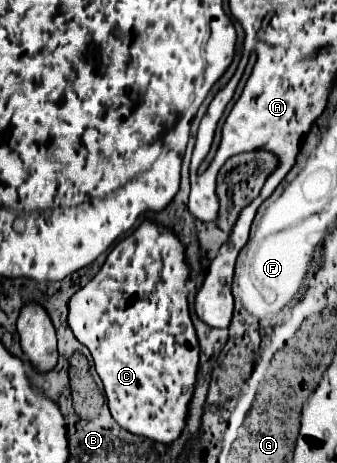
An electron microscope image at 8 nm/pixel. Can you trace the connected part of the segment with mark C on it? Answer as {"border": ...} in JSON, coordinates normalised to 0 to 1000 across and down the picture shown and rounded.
{"border":[[[427,479],[344,527],[297,587],[202,648],[202,704],[273,765],[338,907],[368,929],[481,959],[522,950],[552,920],[558,868],[588,803],[588,734],[558,678],[552,605],[558,575],[534,518],[487,488]]]}

